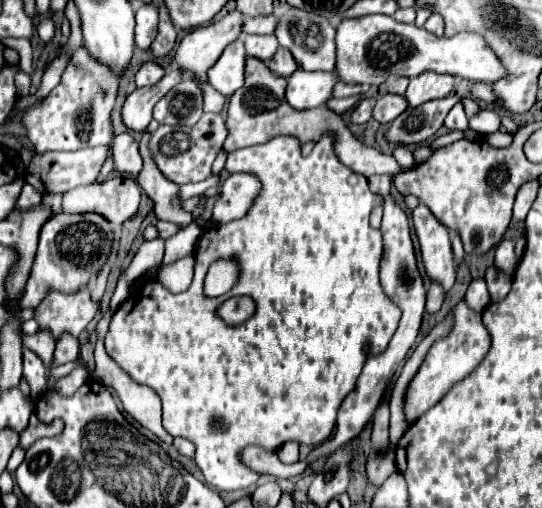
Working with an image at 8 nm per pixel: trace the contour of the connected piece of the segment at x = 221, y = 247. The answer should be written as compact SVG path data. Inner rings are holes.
M325 134L313 146L313 152L309 156L301 154L301 146L299 146L297 138L277 136L277 138L269 140L267 144L249 146L249 148L241 148L241 150L231 152L227 156L225 170L229 174L247 172L247 174L253 174L253 176L259 178L261 192L253 200L249 212L241 220L233 220L229 224L211 224L211 226L207 226L203 230L203 234L201 234L201 238L199 238L199 242L195 246L195 278L193 278L193 284L191 284L191 288L187 292L171 294L157 280L147 280L147 282L141 282L139 286L135 286L129 292L129 298L113 314L113 320L109 324L109 332L105 336L105 350L119 364L119 368L123 372L127 372L137 384L145 384L145 386L153 388L159 394L159 398L163 402L163 428L173 438L181 436L181 438L191 440L197 446L195 462L201 468L201 472L205 476L205 482L209 486L215 486L221 492L235 492L235 490L245 490L245 488L253 486L259 480L259 474L251 472L249 468L245 468L239 462L239 458L237 458L237 454L245 446L257 444L257 446L263 446L267 450L277 450L279 446L283 446L285 442L291 442L291 440L297 440L297 442L307 444L307 446L317 446L317 444L323 444L331 436L333 426L335 426L335 418L337 418L337 410L339 410L343 398L355 388L355 382L357 382L357 378L361 374L361 368L363 368L367 356L381 354L387 348L389 340L393 338L393 332L397 330L397 324L399 324L399 318L401 318L401 310L383 292L383 288L379 284L379 260L381 260L381 254L383 254L383 240L381 240L381 232L369 226L369 214L371 214L373 206L381 204L383 200L369 190L365 176L345 168L339 162L339 158L335 156L335 150L333 150L333 136ZM217 258L237 260L237 264L239 264L239 280L227 294L223 294L219 298L205 298L203 296L203 278L205 278L207 268L211 266L211 262L215 262ZM231 296L251 296L255 300L255 304L257 304L257 312L247 322L243 322L239 326L229 326L229 324L225 324L217 316L219 304L225 302L227 298L231 298ZM215 418L223 418L225 420L225 428L223 430L217 430L213 426Z

